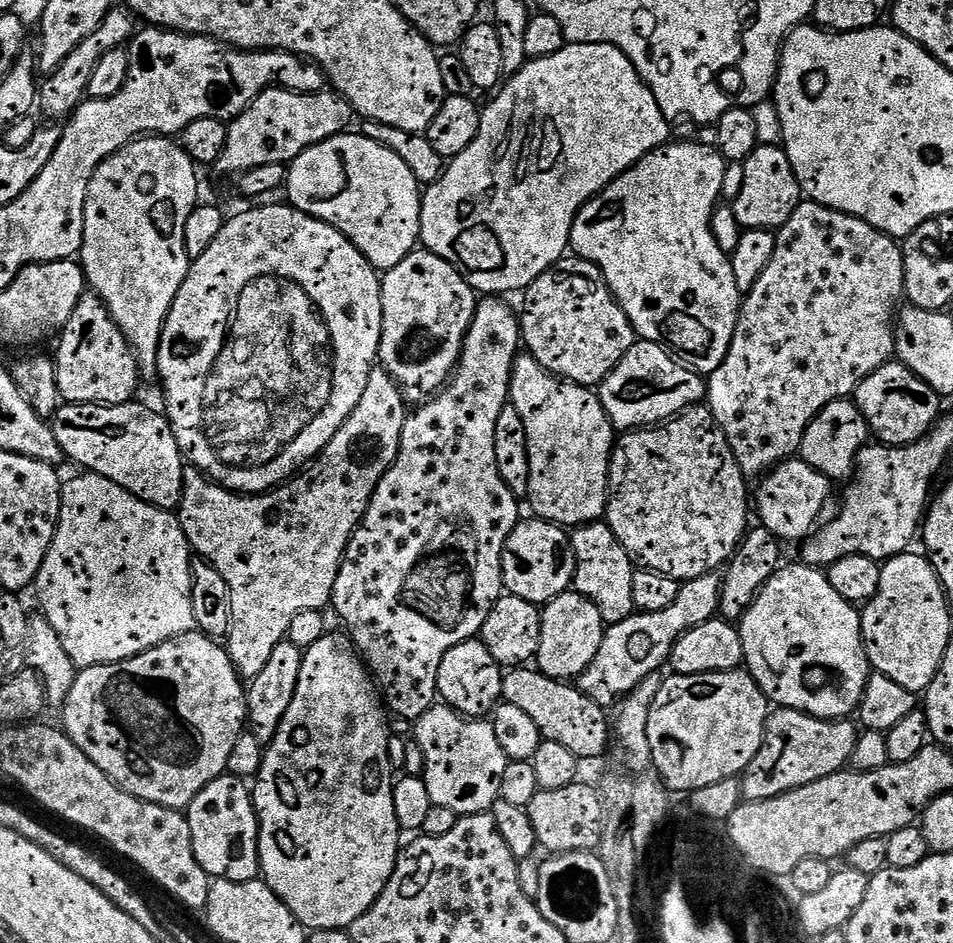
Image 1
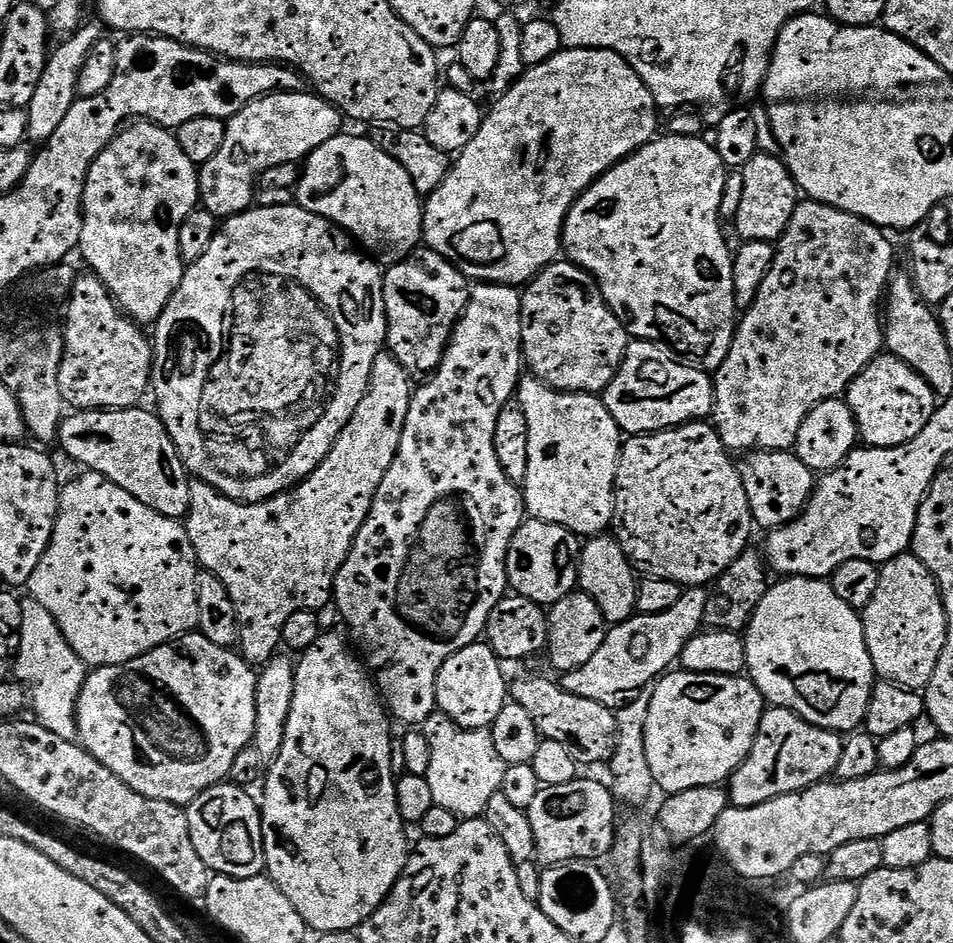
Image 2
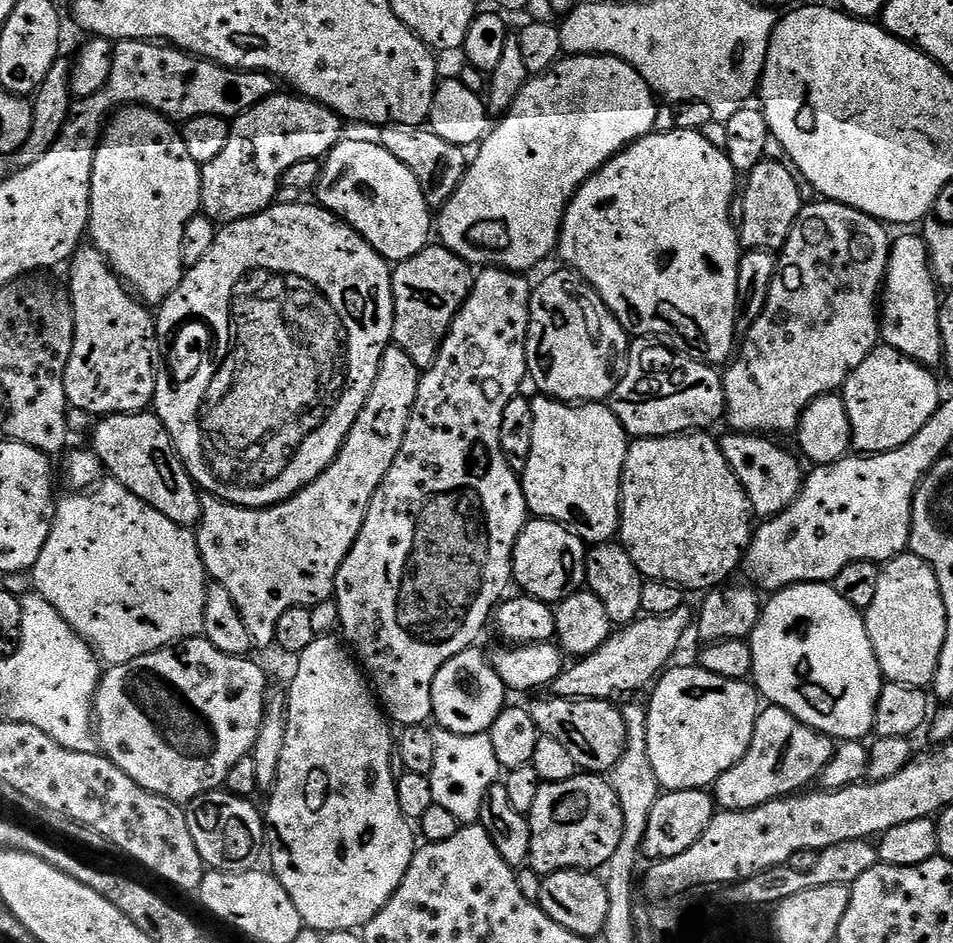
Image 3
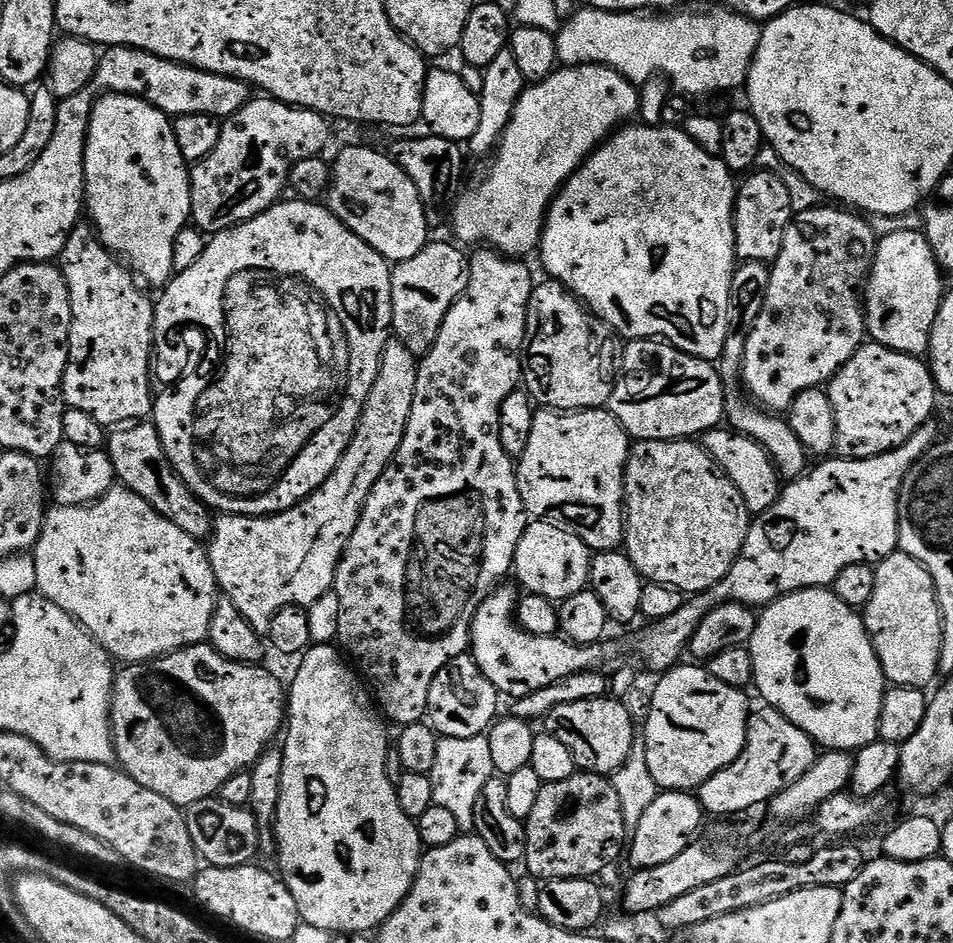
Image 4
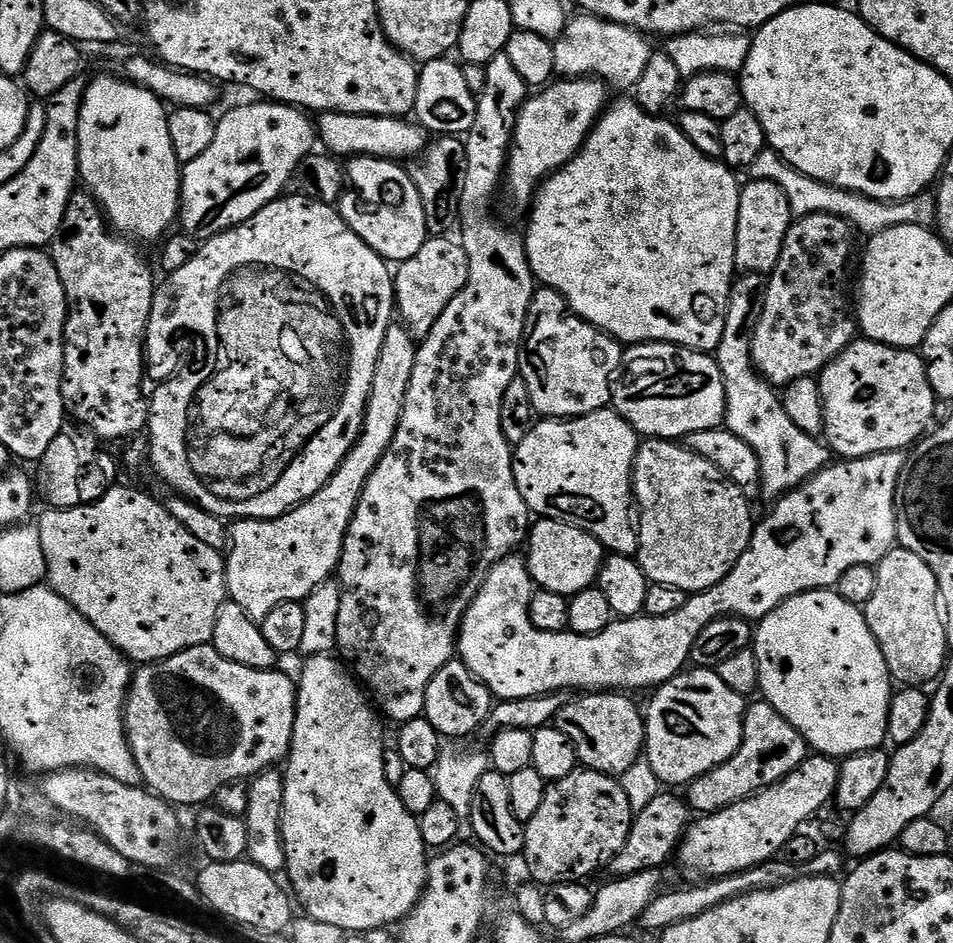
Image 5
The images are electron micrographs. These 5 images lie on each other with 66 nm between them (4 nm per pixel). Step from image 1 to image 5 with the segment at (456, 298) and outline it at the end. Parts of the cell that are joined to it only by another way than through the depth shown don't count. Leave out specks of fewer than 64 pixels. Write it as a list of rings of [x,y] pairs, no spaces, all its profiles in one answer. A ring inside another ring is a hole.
[[[430,238],[422,246],[422,250],[418,250],[418,254],[414,254],[414,258],[403,261],[395,269],[394,308],[398,313],[399,323],[404,325],[404,329],[412,335],[413,340],[419,342],[426,339],[434,326],[434,322],[438,322],[438,318],[442,318],[442,310],[446,310],[446,306],[450,306],[450,302],[454,302],[454,298],[460,293],[462,286],[466,286],[467,277],[466,250],[463,243],[456,241],[455,244],[452,238]]]

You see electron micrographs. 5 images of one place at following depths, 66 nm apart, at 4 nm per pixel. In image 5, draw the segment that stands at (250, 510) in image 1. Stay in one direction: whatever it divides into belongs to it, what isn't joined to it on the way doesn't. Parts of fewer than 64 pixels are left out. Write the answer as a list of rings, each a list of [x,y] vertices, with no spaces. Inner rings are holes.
[[[393,322],[388,327],[382,350],[378,350],[378,366],[374,366],[374,382],[370,386],[360,437],[325,488],[284,516],[273,520],[237,519],[231,525],[224,562],[228,600],[242,606],[250,619],[264,620],[282,602],[303,602],[311,592],[333,579],[340,567],[342,546],[362,490],[378,462],[382,462],[382,454],[394,442],[406,406],[406,390],[410,390],[410,378],[414,375],[417,347],[417,341],[403,324]]]

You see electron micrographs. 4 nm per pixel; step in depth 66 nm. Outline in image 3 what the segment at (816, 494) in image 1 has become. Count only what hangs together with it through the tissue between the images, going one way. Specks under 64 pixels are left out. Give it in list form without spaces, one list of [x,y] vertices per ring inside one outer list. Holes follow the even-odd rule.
[[[731,430],[725,433],[725,436],[719,437],[720,449],[726,462],[730,462],[730,470],[734,470],[738,482],[746,490],[753,513],[760,518],[782,514],[795,502],[804,482],[805,473],[800,472],[801,461],[796,461],[786,449],[779,448],[772,441],[775,439],[767,435]]]

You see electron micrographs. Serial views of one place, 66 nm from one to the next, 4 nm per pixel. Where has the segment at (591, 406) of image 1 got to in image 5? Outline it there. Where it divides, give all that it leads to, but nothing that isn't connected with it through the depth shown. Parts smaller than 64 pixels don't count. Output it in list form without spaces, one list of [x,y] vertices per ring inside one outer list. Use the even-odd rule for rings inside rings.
[[[611,407],[575,416],[573,420],[544,418],[533,424],[530,434],[515,445],[512,469],[516,485],[537,517],[573,524],[575,528],[586,530],[611,555],[635,557],[640,538],[634,523],[632,468],[636,464],[636,452],[640,445],[637,432]]]

